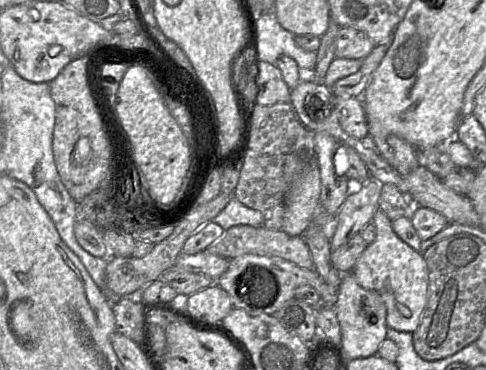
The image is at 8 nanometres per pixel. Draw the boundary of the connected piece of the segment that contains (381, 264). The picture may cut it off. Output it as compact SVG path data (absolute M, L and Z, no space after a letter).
M378 209L372 219L372 223L376 228L375 240L367 245L365 250L357 259L351 273L356 282L365 290L375 290L381 296L386 306L386 324L399 332L413 333L420 322L421 315L427 302L428 292L428 273L426 263L422 254L415 251L408 244L402 241L393 231L391 220Z

